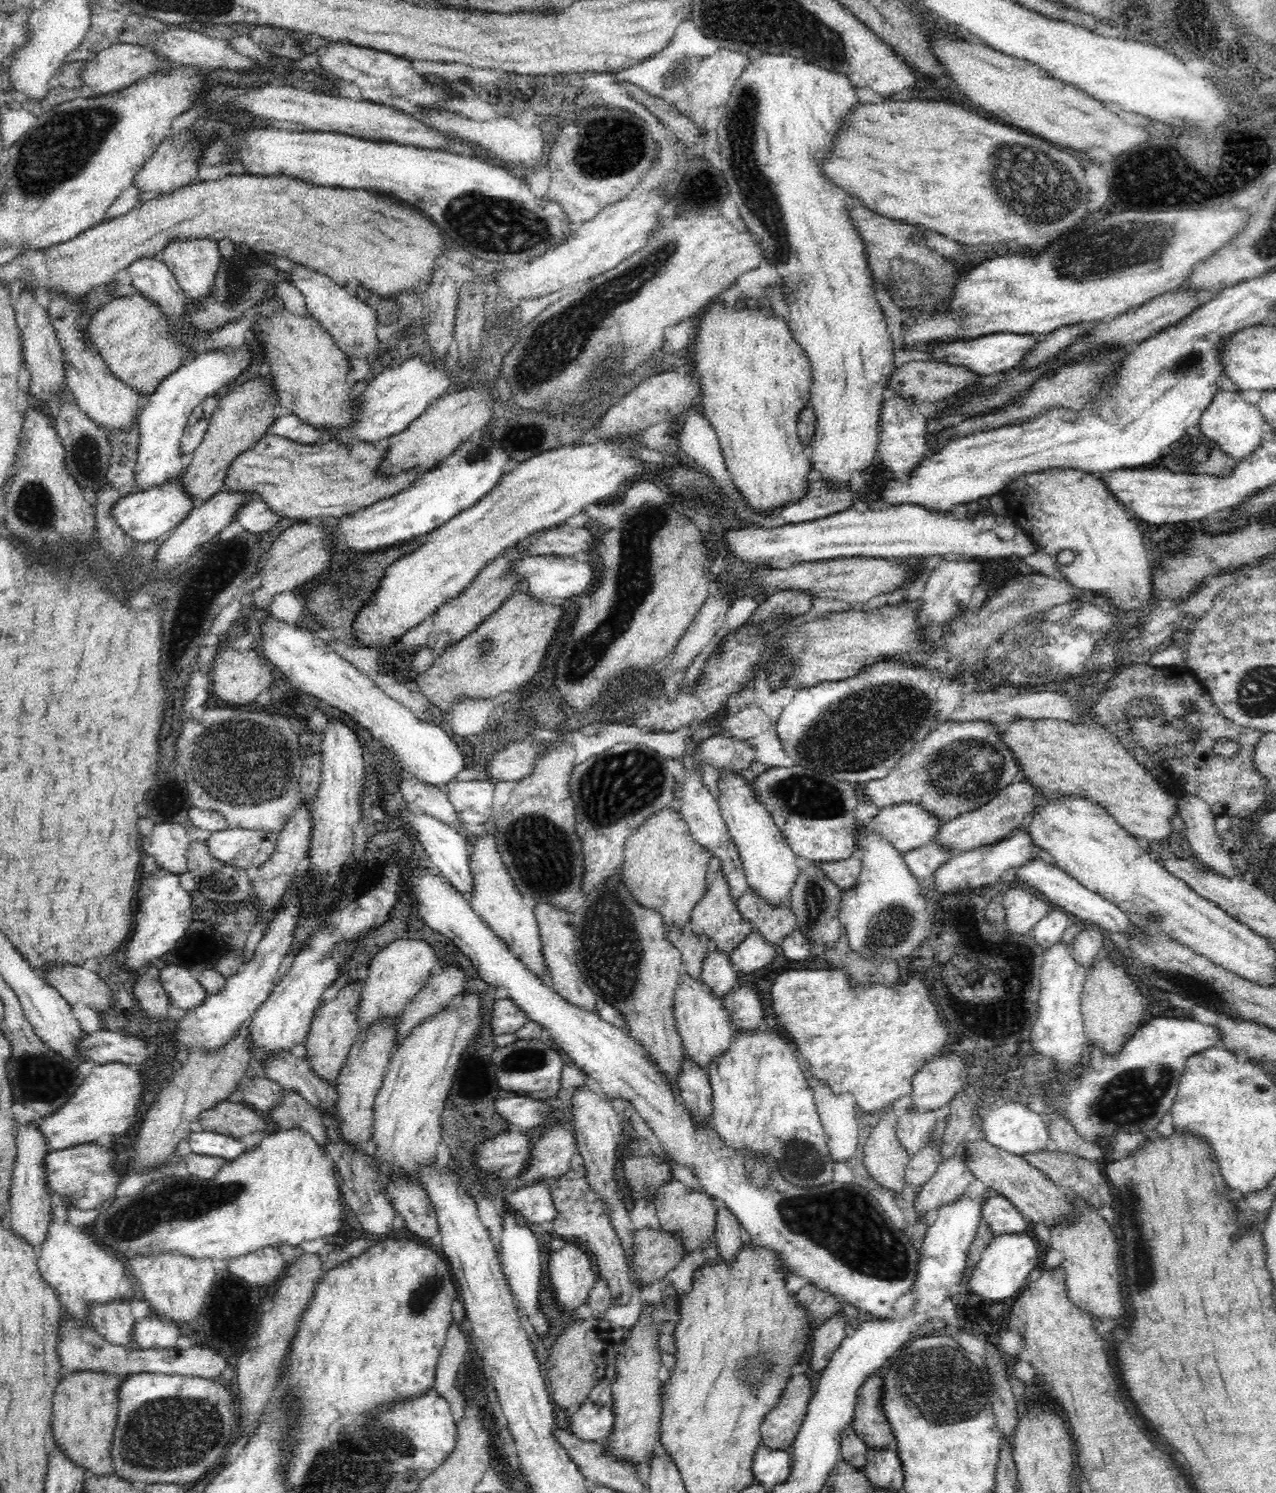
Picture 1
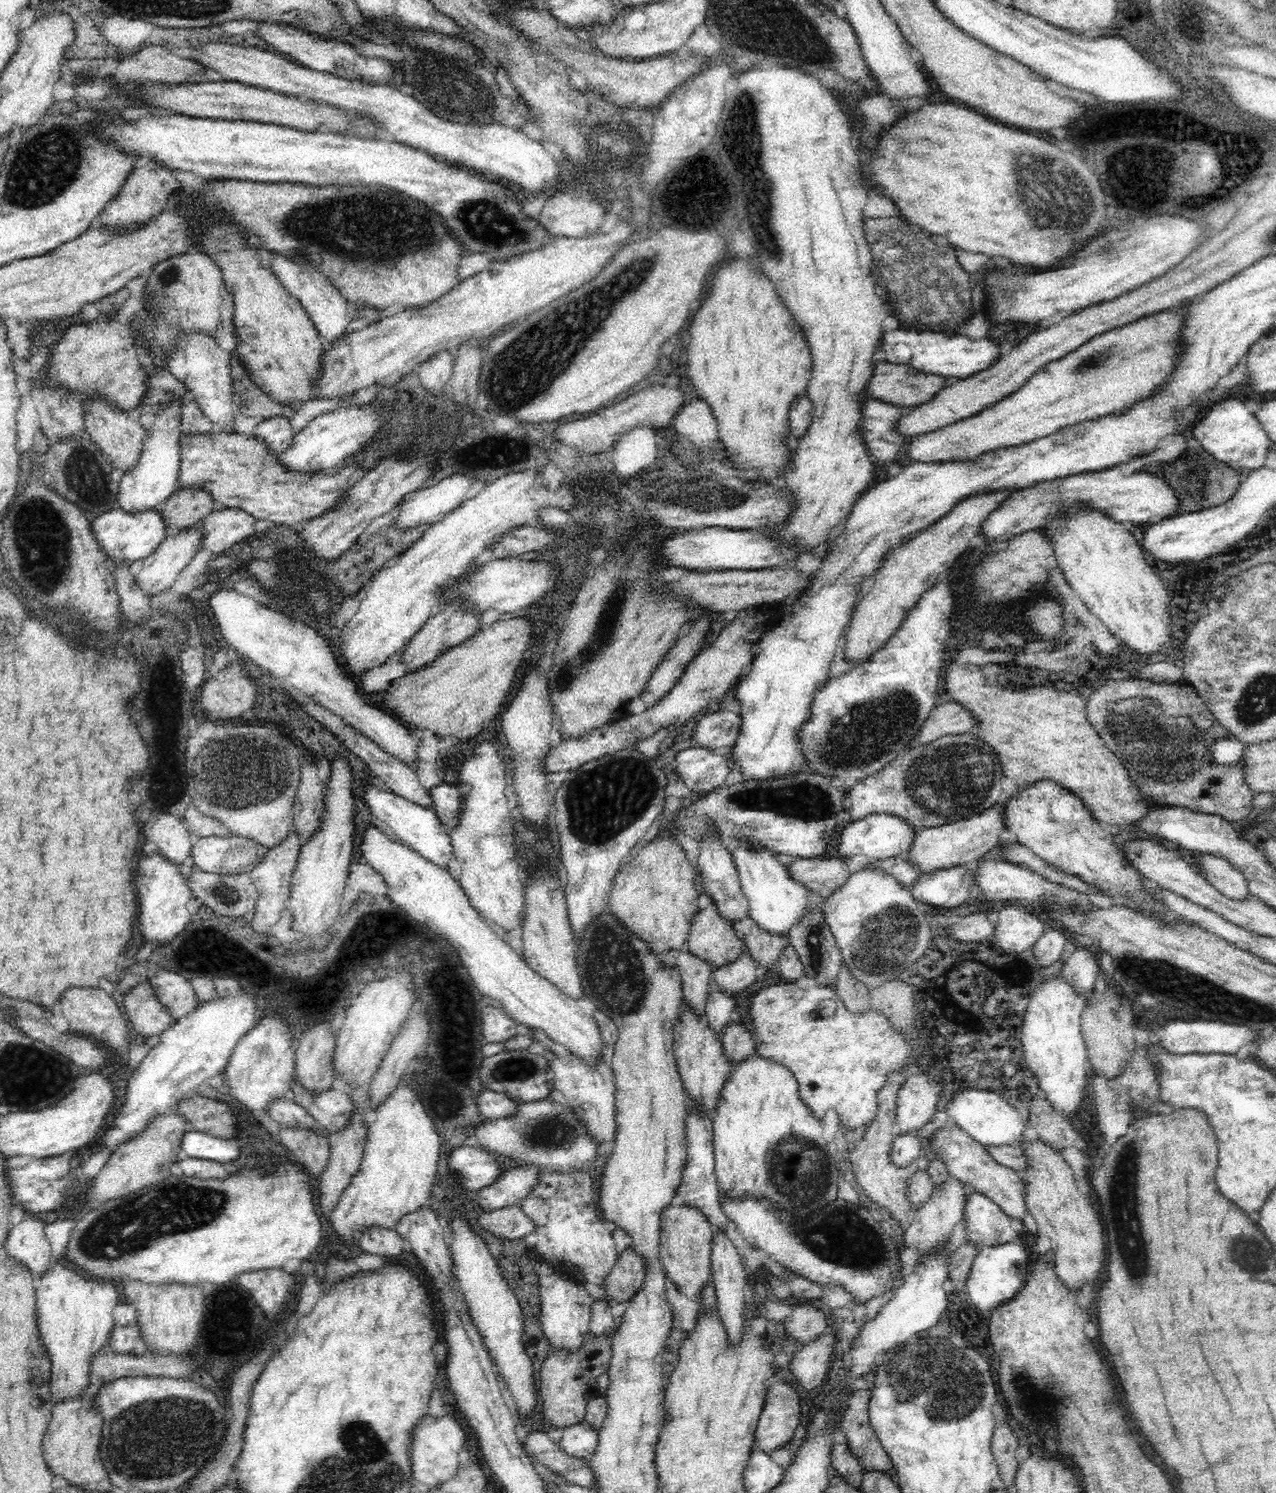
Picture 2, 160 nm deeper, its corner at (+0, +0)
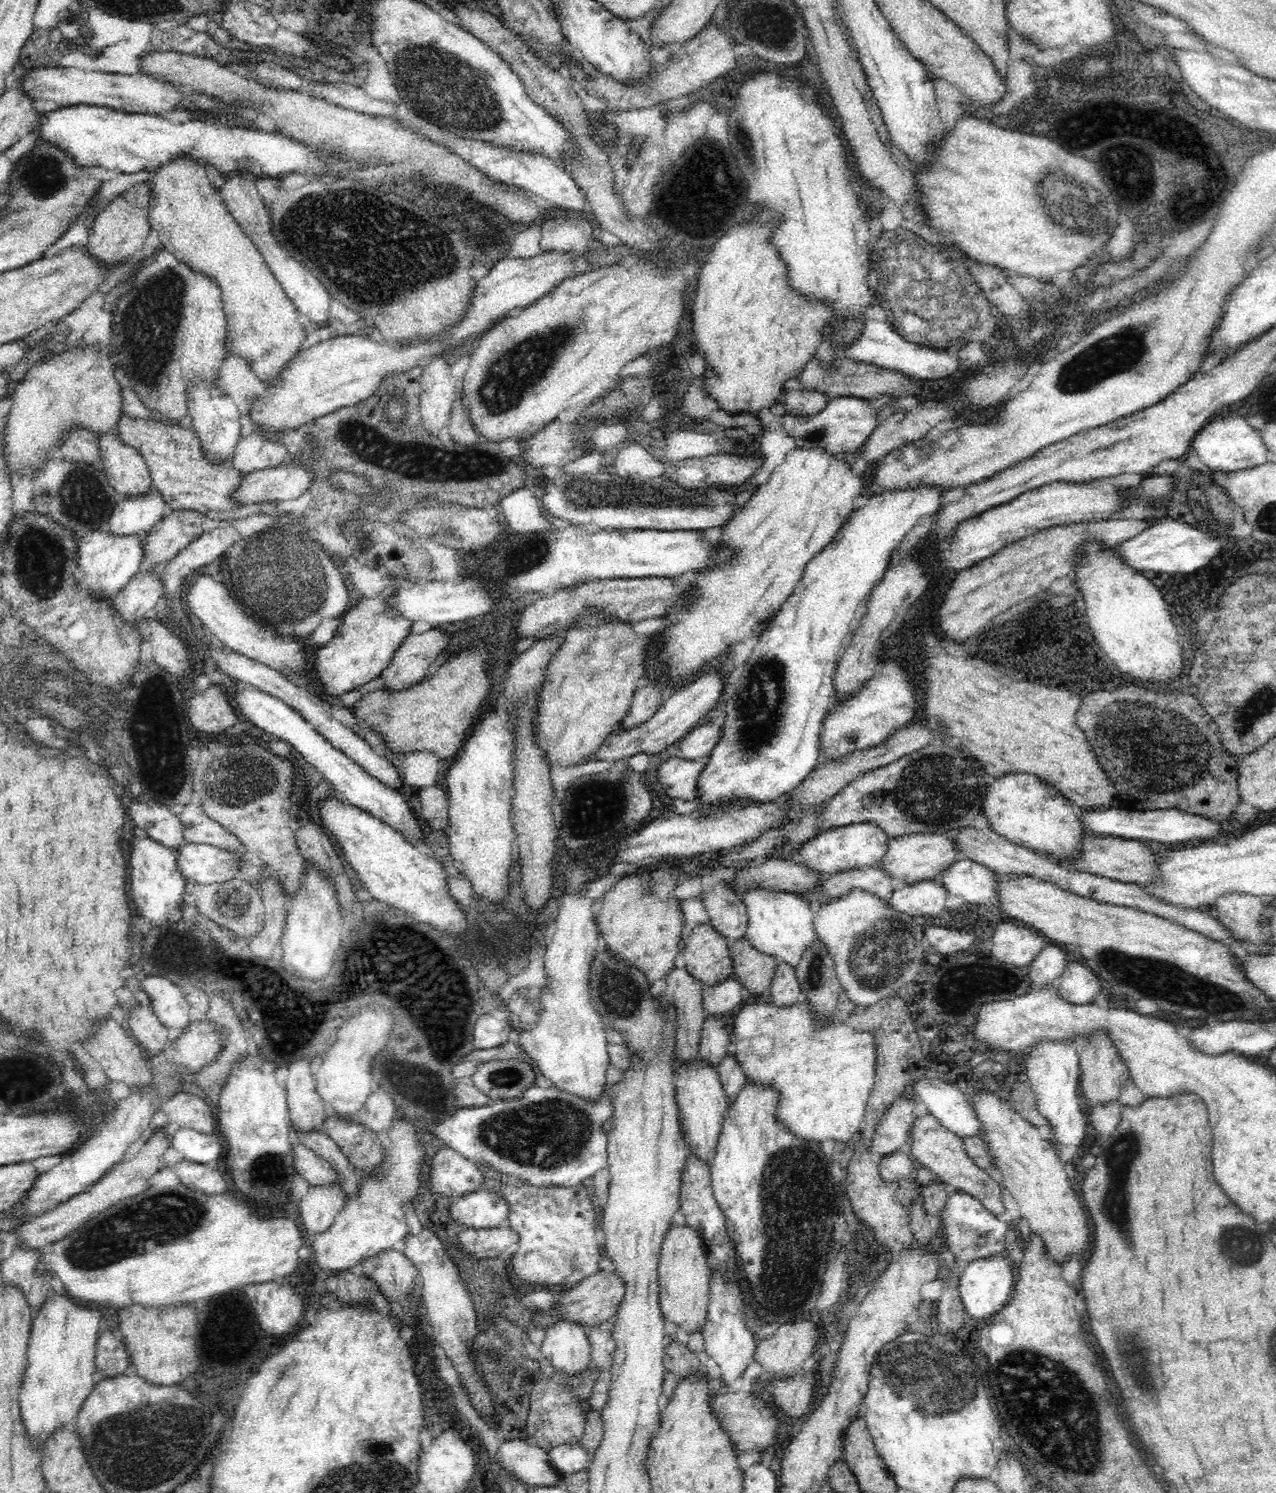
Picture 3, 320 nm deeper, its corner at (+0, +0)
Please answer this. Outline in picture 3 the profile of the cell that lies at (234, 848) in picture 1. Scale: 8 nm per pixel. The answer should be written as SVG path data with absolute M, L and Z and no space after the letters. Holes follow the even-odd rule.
M188 843L176 856L185 880L202 886L234 879L242 866L240 853L204 844Z

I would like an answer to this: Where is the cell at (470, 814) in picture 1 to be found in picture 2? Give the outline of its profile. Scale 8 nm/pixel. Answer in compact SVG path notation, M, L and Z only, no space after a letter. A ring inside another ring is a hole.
M442 783L430 789L430 799L434 803L433 812L444 827L453 829L460 824L460 810L464 796L470 792L468 785Z

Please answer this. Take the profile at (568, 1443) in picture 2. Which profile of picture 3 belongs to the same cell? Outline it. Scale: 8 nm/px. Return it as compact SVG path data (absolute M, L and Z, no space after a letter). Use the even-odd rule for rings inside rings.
M581 1441L560 1444L548 1450L549 1462L564 1477L572 1473L587 1470L592 1460L592 1455L581 1444Z

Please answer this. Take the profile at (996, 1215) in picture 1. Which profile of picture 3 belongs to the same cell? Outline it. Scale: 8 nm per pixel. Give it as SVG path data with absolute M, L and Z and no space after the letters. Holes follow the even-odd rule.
M950 1192L946 1204L939 1213L937 1223L943 1232L943 1242L947 1250L955 1256L956 1261L968 1264L977 1259L1004 1252L1004 1242L1008 1240L1010 1224L1000 1221L984 1208L984 1205L966 1193Z

